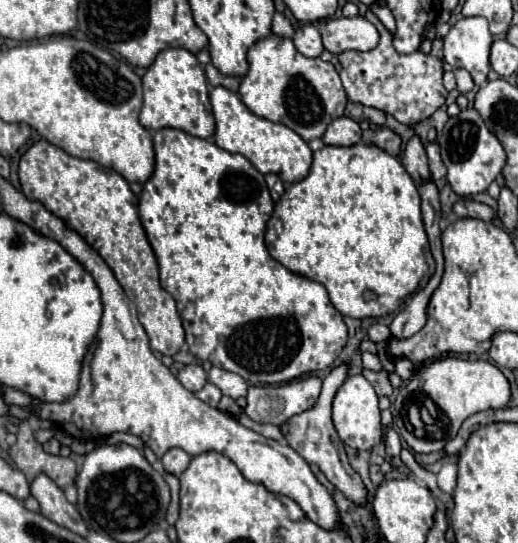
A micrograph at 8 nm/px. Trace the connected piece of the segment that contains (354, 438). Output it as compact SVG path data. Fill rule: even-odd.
M361 374L349 376L337 390L333 398L333 424L339 438L355 450L367 450L373 448L377 442L381 442L383 426L381 426L381 416L377 406L377 394L375 388Z

